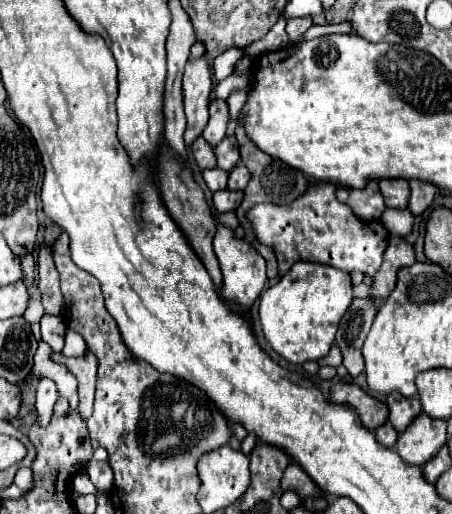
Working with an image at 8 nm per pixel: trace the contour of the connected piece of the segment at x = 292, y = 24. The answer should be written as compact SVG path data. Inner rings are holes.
M306 16L306 18L290 18L288 24L286 24L286 32L288 32L290 38L302 38L304 32L306 32L310 26L312 26L310 16Z

